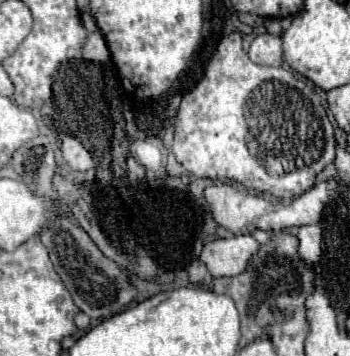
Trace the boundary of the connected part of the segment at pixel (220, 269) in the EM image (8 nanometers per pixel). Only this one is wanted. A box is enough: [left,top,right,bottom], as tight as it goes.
[200,235,260,277]

